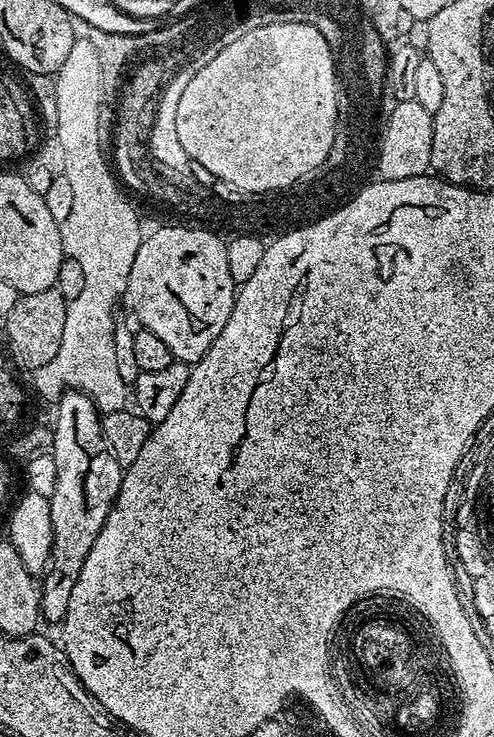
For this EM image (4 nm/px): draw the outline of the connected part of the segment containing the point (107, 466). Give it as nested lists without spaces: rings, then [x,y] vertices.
[[[65,390],[55,401],[54,408],[56,420],[50,451],[54,466],[58,466],[58,482],[54,482],[54,494],[50,498],[54,530],[50,568],[60,576],[52,576],[42,584],[40,615],[45,621],[59,625],[66,618],[70,590],[74,590],[74,582],[78,582],[82,562],[86,562],[86,554],[90,554],[90,546],[94,546],[94,538],[98,538],[116,501],[124,472],[104,439],[102,413],[89,396],[84,392]]]

